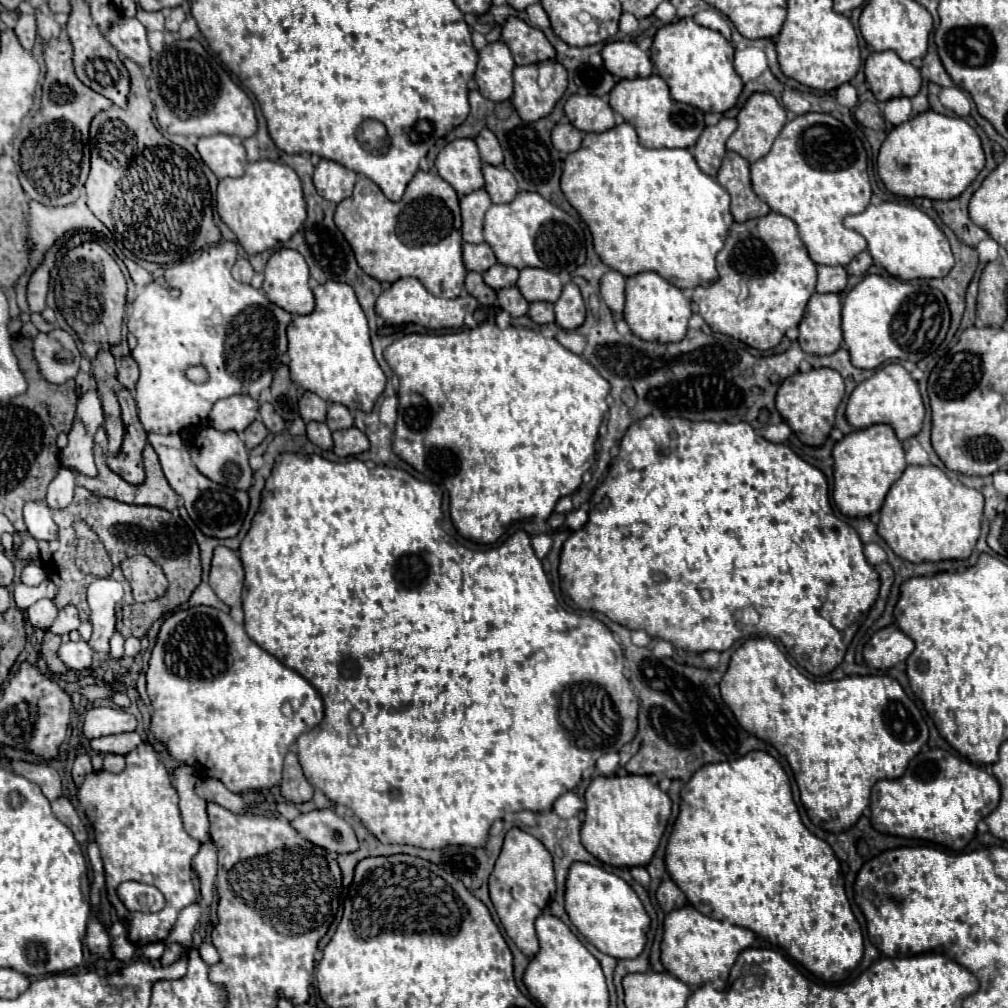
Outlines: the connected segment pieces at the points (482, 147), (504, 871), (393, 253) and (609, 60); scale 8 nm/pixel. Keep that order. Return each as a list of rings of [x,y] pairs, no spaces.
[[[483,129],[475,137],[475,143],[477,143],[477,149],[479,149],[483,163],[489,163],[489,165],[501,165],[503,163],[503,151],[499,147],[499,141],[489,129]]]
[[[517,827],[509,829],[505,835],[503,849],[497,857],[497,863],[489,875],[489,895],[503,923],[505,933],[527,957],[533,957],[539,949],[533,923],[547,907],[553,893],[555,893],[555,875],[553,875],[551,853],[539,839],[535,839],[527,831]]]
[[[417,171],[405,189],[401,201],[389,201],[381,189],[367,177],[359,177],[349,199],[343,199],[335,209],[335,225],[353,249],[359,267],[379,283],[395,283],[401,277],[419,279],[435,297],[459,297],[463,291],[467,269],[461,259],[461,215],[455,189],[439,175]]]
[[[611,41],[601,51],[605,69],[619,79],[647,77],[653,73],[653,63],[645,51],[631,41]]]

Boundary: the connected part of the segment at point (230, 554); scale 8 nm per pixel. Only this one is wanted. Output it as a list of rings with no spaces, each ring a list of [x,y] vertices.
[[[219,545],[213,551],[209,585],[215,595],[229,607],[241,607],[241,589],[243,589],[243,567],[235,551]]]

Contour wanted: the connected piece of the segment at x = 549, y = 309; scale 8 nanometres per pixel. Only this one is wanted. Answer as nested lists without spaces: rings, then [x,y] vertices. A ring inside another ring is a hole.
[[[535,301],[535,303],[529,303],[529,317],[531,317],[537,325],[551,323],[551,321],[555,319],[555,313],[553,313],[553,303],[545,303],[545,301]]]

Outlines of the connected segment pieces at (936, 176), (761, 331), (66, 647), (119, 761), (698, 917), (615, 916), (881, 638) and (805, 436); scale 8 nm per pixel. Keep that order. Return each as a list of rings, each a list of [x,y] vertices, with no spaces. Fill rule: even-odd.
[[[931,109],[893,127],[877,157],[877,173],[891,193],[945,201],[961,195],[983,165],[985,155],[975,129],[961,117],[941,115]]]
[[[773,211],[731,225],[725,247],[717,255],[717,271],[719,281],[709,287],[695,287],[693,291],[693,303],[699,307],[699,315],[713,331],[735,337],[761,351],[775,347],[783,339],[785,329],[799,325],[817,283],[817,265],[807,255],[797,225]],[[739,281],[747,281],[749,285],[749,299],[745,301],[737,299]]]
[[[69,641],[69,643],[63,643],[57,651],[59,659],[69,667],[69,669],[75,669],[75,671],[81,671],[81,669],[87,669],[91,667],[93,663],[93,653],[91,647],[85,643],[85,641]]]
[[[107,755],[103,769],[111,771],[111,773],[121,773],[125,769],[125,757],[123,755]]]
[[[685,905],[681,909],[671,911],[663,921],[663,941],[661,941],[661,963],[665,971],[681,979],[683,983],[691,987],[699,987],[705,981],[713,983],[715,989],[723,989],[729,979],[729,971],[733,963],[737,961],[739,953],[747,947],[751,947],[755,941],[755,933],[731,925],[725,921],[711,919],[703,913],[699,913],[695,907]]]
[[[575,861],[567,873],[565,911],[577,931],[595,945],[601,953],[615,959],[635,959],[647,941],[649,915],[643,909],[637,893],[615,873],[599,865]]]
[[[897,625],[883,627],[871,635],[867,645],[863,647],[863,659],[869,667],[889,669],[907,659],[907,655],[915,649],[911,639],[899,631]]]
[[[829,367],[821,369],[811,369],[807,373],[795,373],[787,379],[777,389],[775,397],[775,407],[781,413],[783,421],[793,429],[793,433],[799,437],[801,443],[819,447],[827,439],[829,431],[835,425],[835,411],[845,395],[845,383],[843,377]]]

